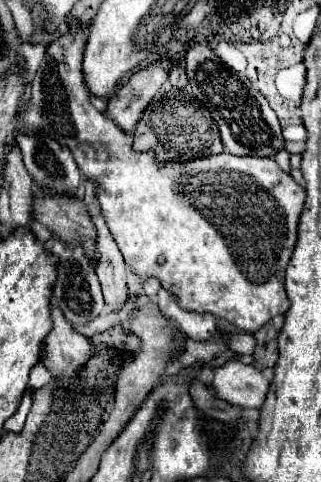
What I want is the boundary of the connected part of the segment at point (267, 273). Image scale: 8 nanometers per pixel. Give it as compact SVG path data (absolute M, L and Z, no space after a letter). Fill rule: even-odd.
M73 25L71 31L67 35L63 35L61 39L57 39L55 43L49 45L43 63L31 83L31 99L27 101L27 107L23 107L23 111L19 113L17 119L17 129L31 133L31 131L45 131L49 137L55 137L59 143L67 143L67 147L71 149L77 167L81 169L83 177L87 179L95 179L97 181L97 201L101 205L101 213L105 217L105 223L119 247L119 251L125 257L125 263L131 267L131 271L135 275L151 275L157 277L163 285L163 289L171 291L177 295L179 307L183 307L185 311L195 311L195 313L211 313L219 319L225 319L229 323L233 323L235 327L239 327L241 331L247 333L255 333L259 327L263 327L267 321L271 321L275 315L285 315L289 309L289 299L283 287L283 279L285 279L285 269L287 263L291 259L295 241L297 241L297 223L299 223L299 215L303 211L305 205L305 189L295 183L295 179L285 173L277 161L273 157L235 157L231 153L217 153L217 155L209 155L209 157L199 157L193 161L183 161L183 163L171 163L171 171L167 173L161 171L155 163L155 153L153 151L135 151L133 145L133 135L119 129L117 123L113 123L111 119L107 119L103 113L99 113L91 103L89 103L89 91L87 85L83 83L83 73L81 73L81 57L83 57L83 39L85 39L85 27L81 25Z

